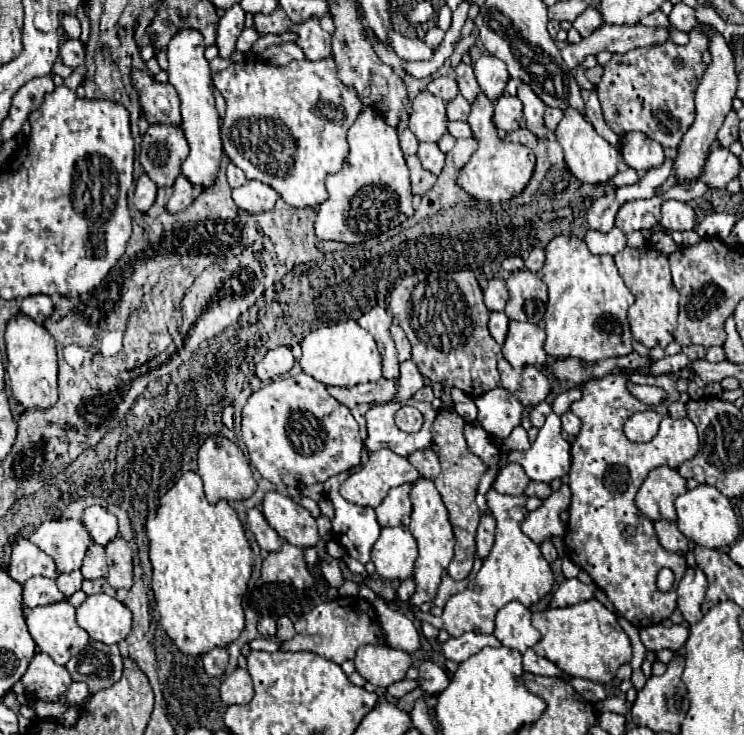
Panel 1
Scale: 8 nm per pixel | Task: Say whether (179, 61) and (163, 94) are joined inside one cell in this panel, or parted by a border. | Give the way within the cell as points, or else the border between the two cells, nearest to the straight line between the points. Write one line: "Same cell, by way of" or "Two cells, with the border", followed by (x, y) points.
Two cells, with the border (169, 82), (170, 85), (172, 85), (172, 87), (174, 87), (174, 89), (178, 92), (178, 97), (180, 98), (181, 124)

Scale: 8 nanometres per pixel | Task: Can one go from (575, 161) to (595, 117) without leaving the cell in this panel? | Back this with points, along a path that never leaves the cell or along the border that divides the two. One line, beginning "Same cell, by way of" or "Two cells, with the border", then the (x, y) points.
Two cells, with the border (585, 114), (586, 119), (594, 126), (596, 133), (619, 150)

